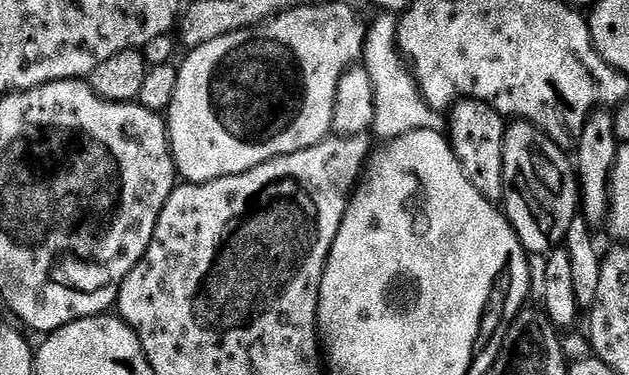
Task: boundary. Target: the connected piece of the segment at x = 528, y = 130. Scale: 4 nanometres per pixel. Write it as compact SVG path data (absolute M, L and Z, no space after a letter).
M515 121L505 133L503 182L505 214L517 233L523 250L546 257L566 240L581 207L576 164L531 121Z

